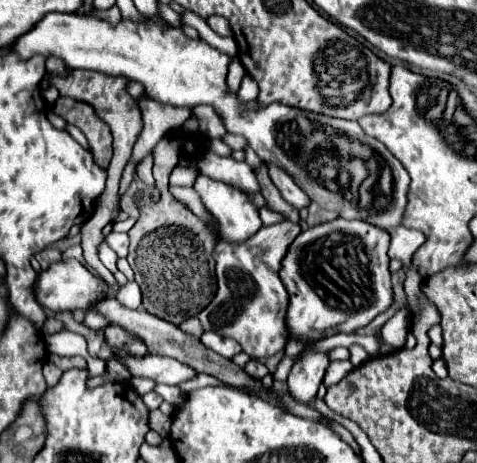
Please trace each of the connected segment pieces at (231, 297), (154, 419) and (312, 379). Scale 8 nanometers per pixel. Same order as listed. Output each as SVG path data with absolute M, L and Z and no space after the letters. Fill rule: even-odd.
M281 221L275 225L261 227L243 245L229 245L225 241L217 241L217 293L213 301L201 311L201 315L197 315L205 331L215 331L223 337L237 339L243 351L251 355L251 359L253 355L257 355L255 359L259 359L285 349L287 293L279 279L279 267L281 259L287 253L287 247L299 233L301 229L297 223Z
M155 409L149 415L149 425L153 431L157 431L161 437L169 437L169 427L171 427L171 415L165 415L163 411Z
M309 353L301 361L297 361L287 379L289 395L297 403L309 405L317 395L317 389L323 381L327 365L329 365L329 359L325 357L325 353Z

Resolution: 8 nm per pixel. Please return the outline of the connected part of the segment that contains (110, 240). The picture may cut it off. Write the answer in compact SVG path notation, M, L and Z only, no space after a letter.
M111 231L109 235L105 235L105 243L107 243L119 257L127 257L127 245L129 245L127 233Z

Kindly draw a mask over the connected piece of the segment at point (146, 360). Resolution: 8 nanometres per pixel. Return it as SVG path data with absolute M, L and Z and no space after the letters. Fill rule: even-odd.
M145 355L141 359L123 359L131 375L151 377L157 383L165 385L181 385L193 377L197 377L197 371L181 361L173 361L173 357L161 357L161 355Z

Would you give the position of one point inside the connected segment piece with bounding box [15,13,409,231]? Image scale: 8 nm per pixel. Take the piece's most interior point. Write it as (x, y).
(342, 169)

